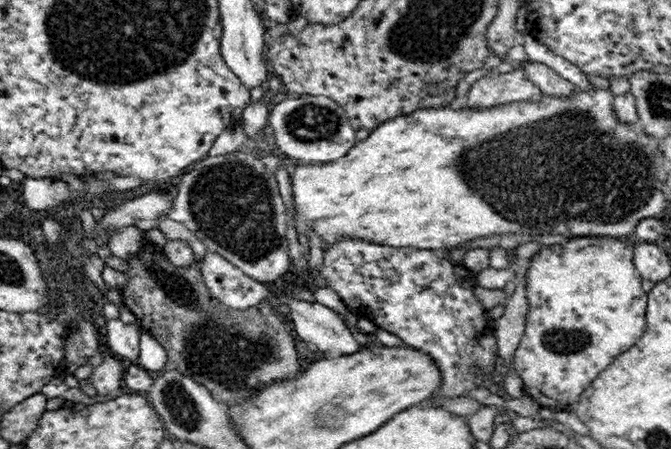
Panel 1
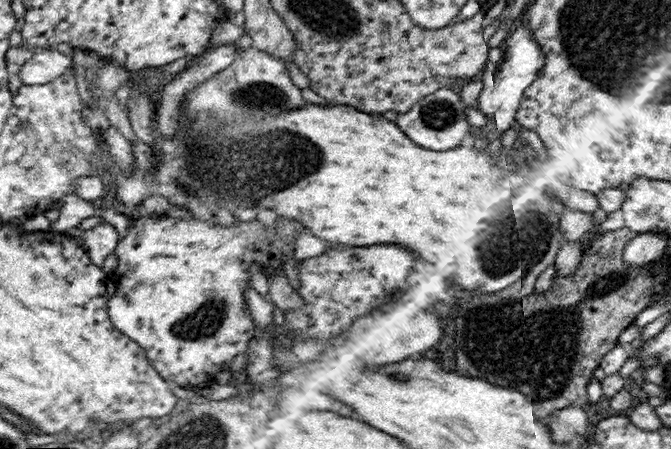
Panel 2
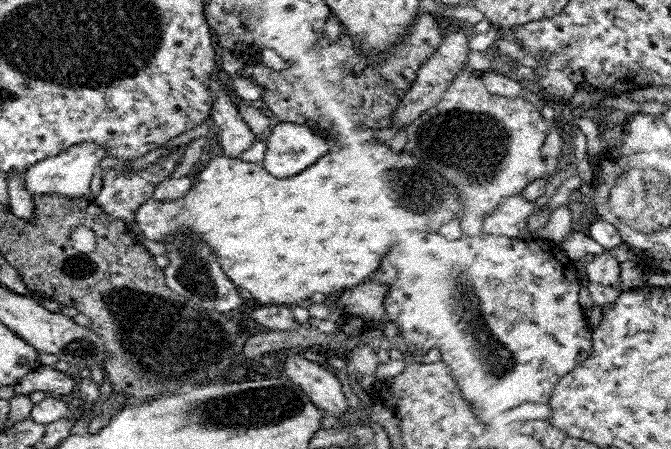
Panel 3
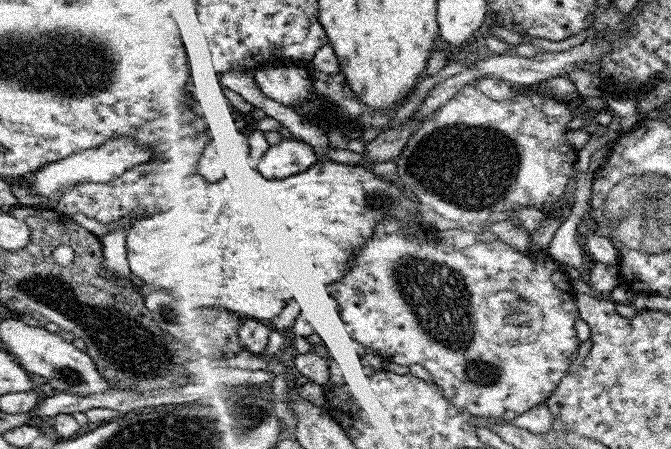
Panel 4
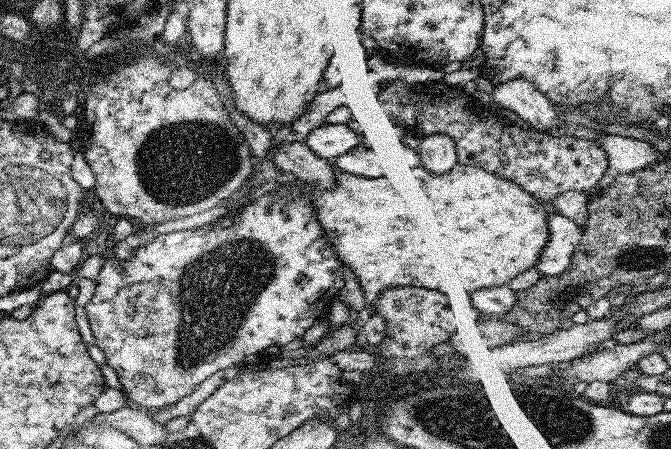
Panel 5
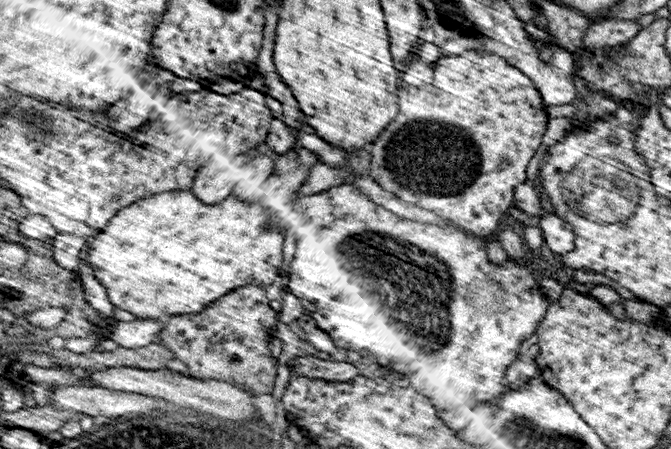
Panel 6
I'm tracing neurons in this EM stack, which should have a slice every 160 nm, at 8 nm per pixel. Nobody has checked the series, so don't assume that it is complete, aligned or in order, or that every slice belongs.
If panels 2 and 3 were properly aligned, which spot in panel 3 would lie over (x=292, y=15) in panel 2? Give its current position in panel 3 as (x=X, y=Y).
(x=430, y=44)

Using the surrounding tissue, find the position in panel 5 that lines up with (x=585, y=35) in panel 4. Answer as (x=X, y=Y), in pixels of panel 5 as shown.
(x=83, y=31)

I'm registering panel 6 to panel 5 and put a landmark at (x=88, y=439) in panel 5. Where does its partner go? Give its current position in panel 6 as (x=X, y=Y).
(x=552, y=429)

